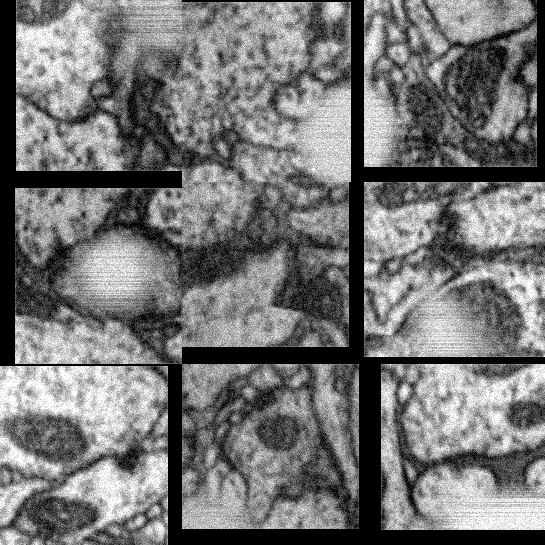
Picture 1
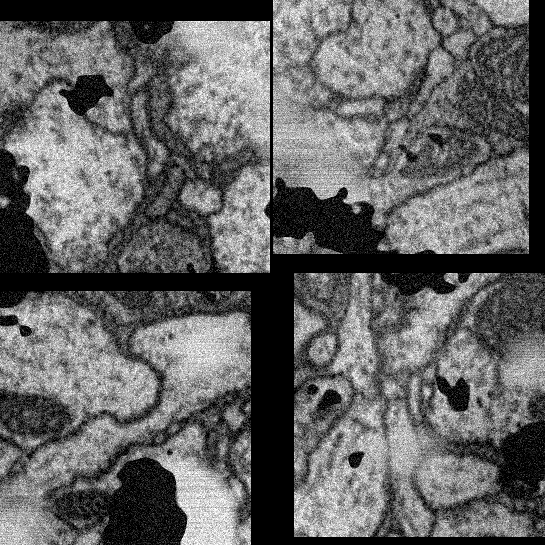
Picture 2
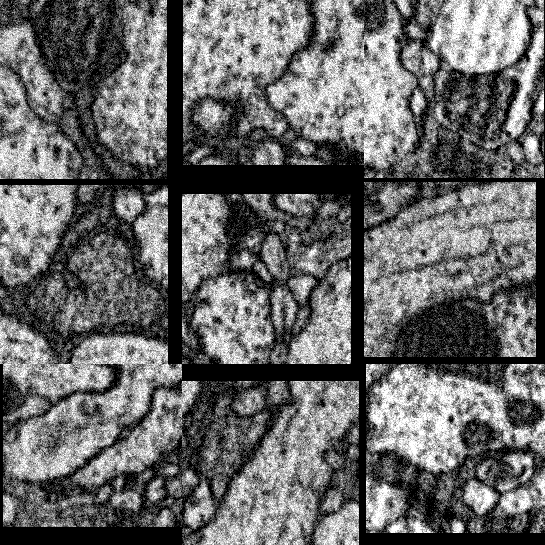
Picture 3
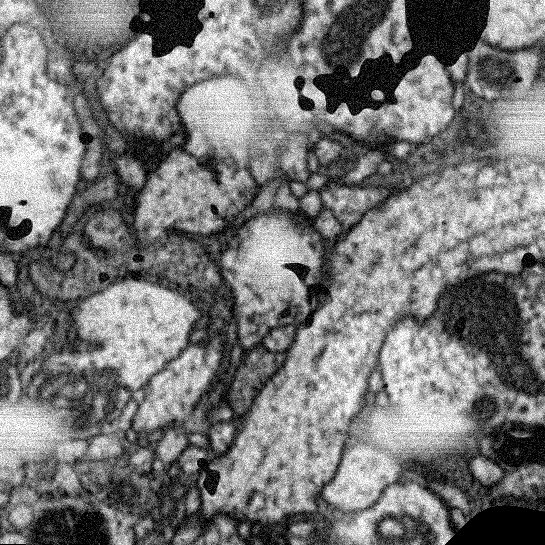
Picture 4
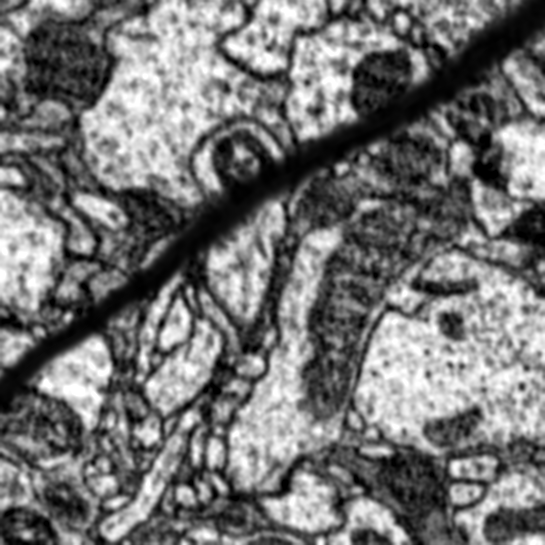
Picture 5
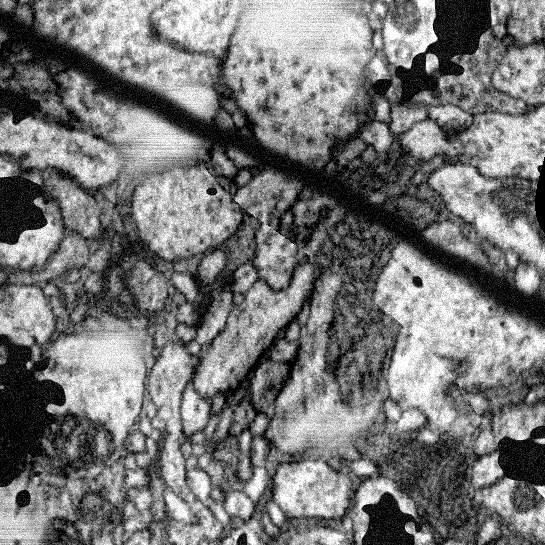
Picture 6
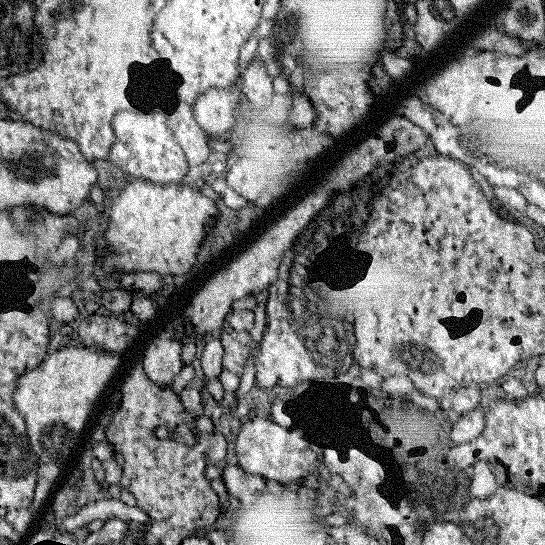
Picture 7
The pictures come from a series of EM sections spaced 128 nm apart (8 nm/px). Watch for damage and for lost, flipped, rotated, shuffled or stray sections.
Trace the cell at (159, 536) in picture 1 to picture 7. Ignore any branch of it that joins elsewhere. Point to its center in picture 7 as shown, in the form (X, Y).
(112, 472)

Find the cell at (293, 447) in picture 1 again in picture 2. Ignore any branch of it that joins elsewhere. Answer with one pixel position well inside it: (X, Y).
(298, 426)

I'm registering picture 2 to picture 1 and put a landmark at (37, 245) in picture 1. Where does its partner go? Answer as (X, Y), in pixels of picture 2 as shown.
(69, 237)

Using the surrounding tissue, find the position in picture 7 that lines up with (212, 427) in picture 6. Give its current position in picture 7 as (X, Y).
(182, 396)

